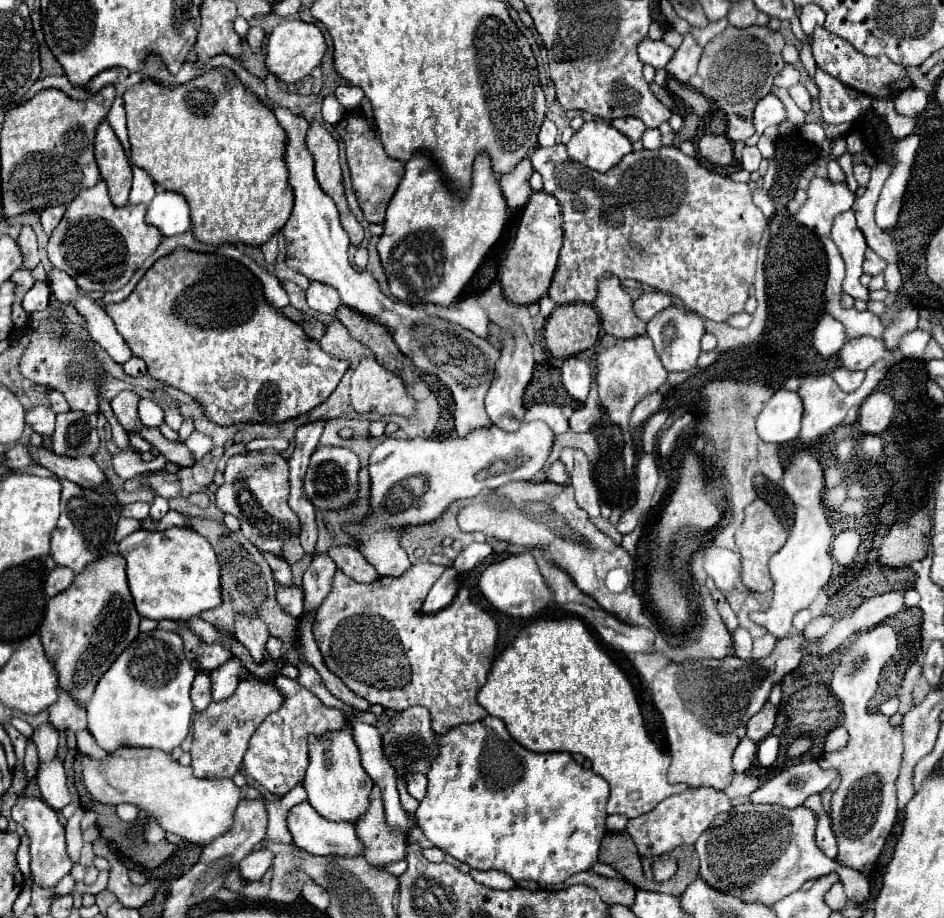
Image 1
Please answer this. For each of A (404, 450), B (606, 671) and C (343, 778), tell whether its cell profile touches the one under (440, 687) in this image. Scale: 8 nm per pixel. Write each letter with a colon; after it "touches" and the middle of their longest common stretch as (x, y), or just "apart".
A: touches (398, 575)
B: touches (480, 687)
C: apart

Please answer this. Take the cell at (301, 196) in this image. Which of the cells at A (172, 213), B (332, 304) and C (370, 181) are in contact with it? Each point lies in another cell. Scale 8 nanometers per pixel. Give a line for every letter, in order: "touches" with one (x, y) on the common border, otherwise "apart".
A: apart
B: touches (330, 286)
C: apart

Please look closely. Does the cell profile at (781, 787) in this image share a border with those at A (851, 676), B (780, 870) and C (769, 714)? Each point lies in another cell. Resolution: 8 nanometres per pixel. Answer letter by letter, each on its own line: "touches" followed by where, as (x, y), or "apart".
A: touches (828, 768)
B: touches (775, 803)
C: apart

